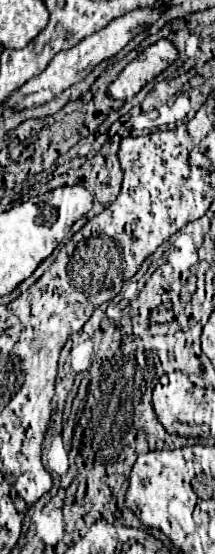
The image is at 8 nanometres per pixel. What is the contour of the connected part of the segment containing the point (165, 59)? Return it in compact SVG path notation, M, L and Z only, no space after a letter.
M158 40L156 44L148 46L132 60L120 76L110 84L108 94L112 98L132 98L142 90L142 86L162 74L168 66L172 66L178 58L178 50L170 40Z

